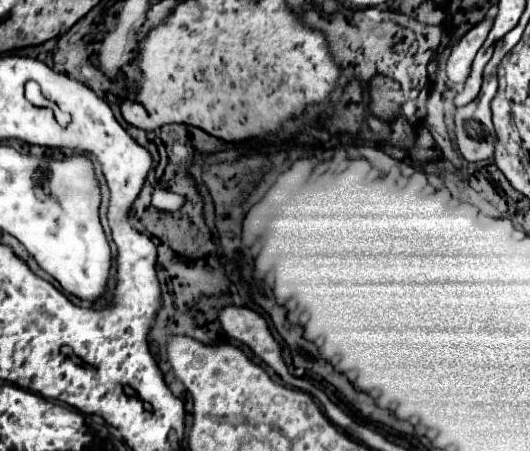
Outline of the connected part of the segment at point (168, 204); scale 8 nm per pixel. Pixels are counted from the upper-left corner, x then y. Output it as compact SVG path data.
M155 188L153 190L153 196L151 196L151 204L159 210L179 210L185 206L185 196L177 194L177 192L171 192L171 190L165 190L165 188Z

